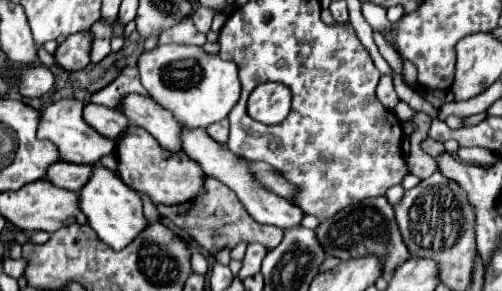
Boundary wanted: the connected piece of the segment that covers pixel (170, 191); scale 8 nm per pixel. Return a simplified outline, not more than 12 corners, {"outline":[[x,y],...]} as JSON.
{"outline":[[144,128],[118,140],[118,174],[154,204],[204,194],[206,174]]}

